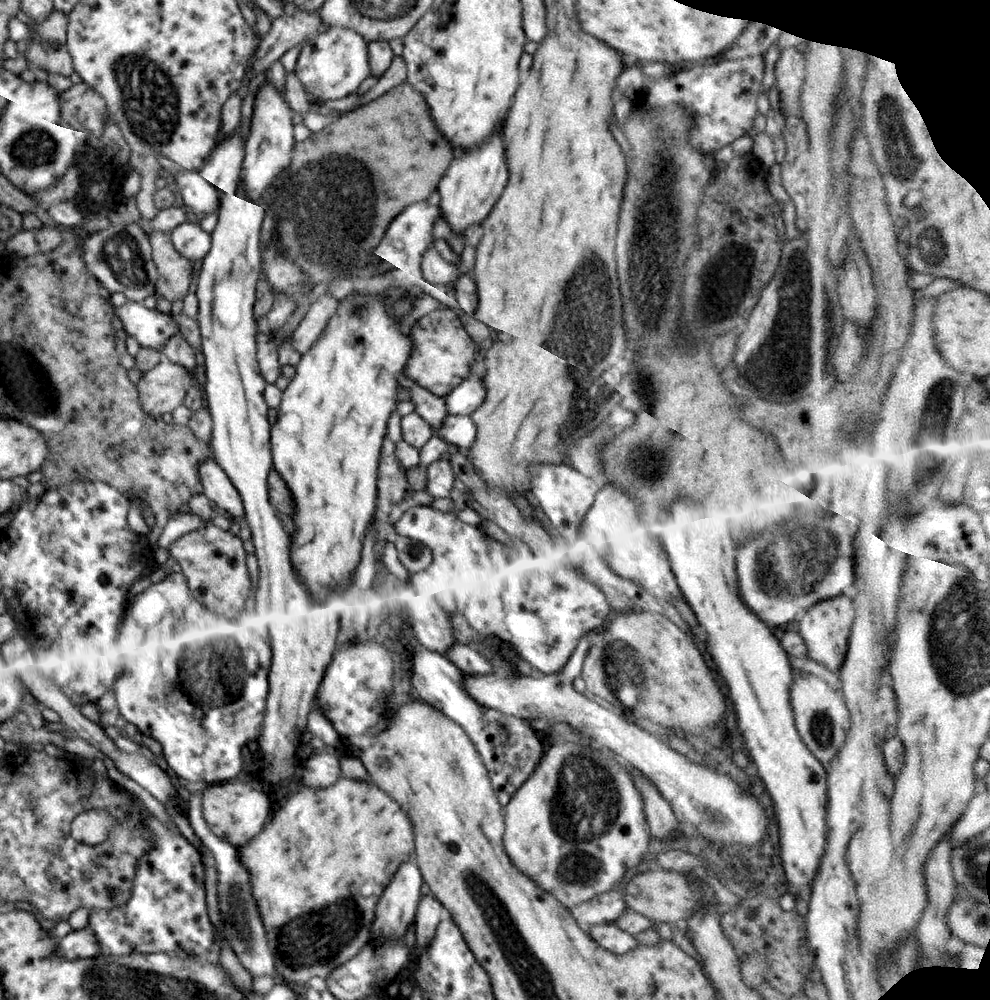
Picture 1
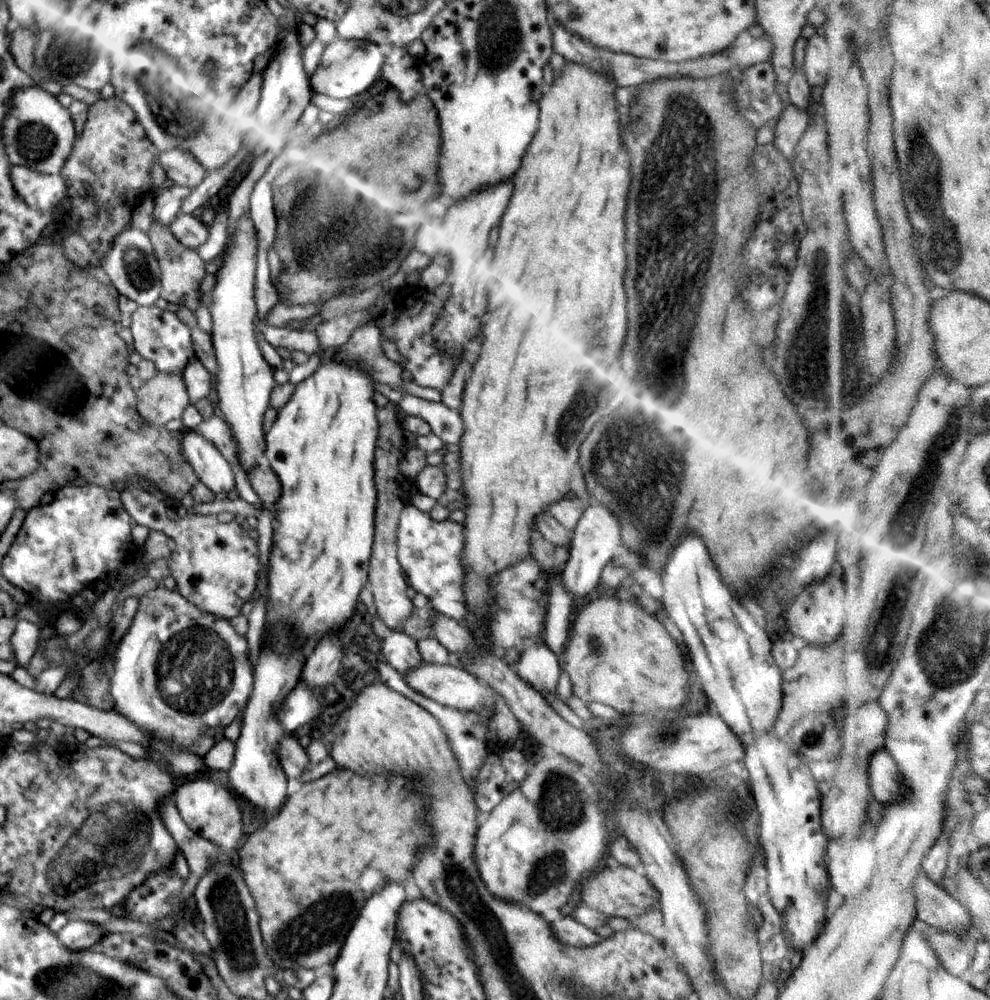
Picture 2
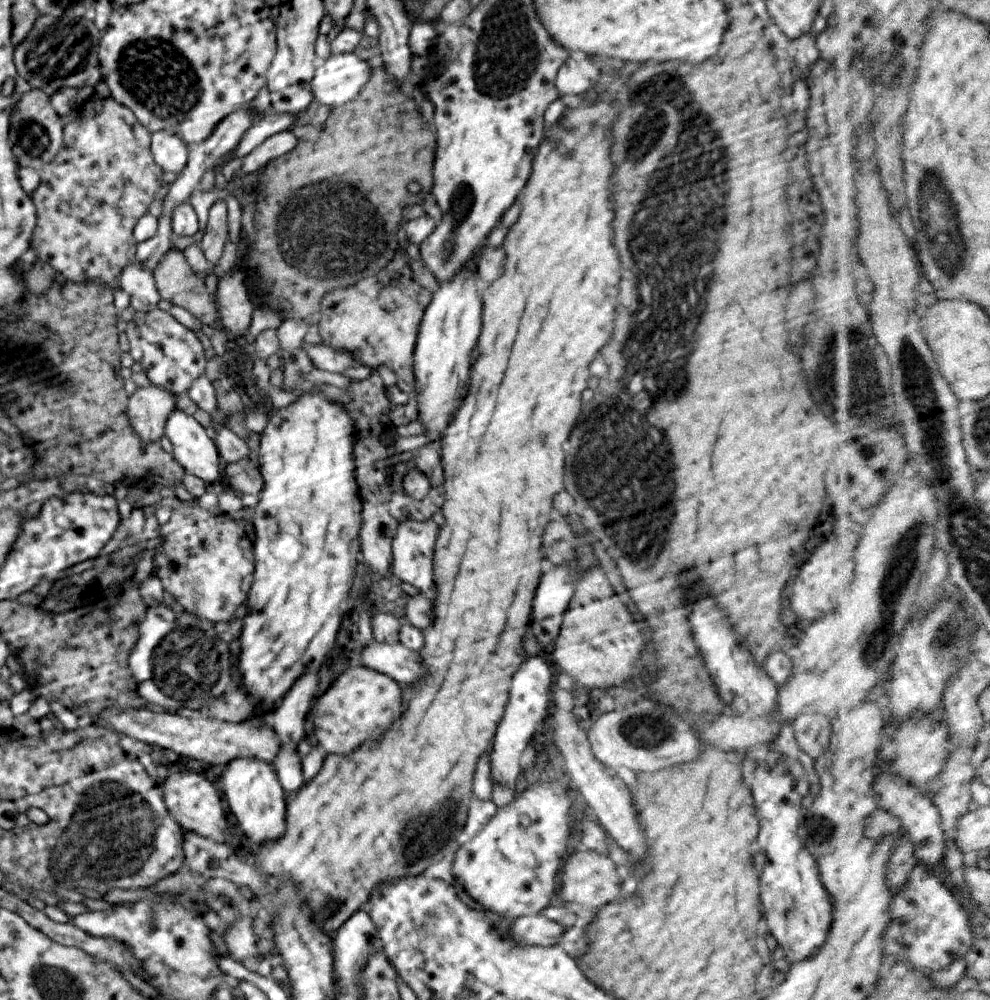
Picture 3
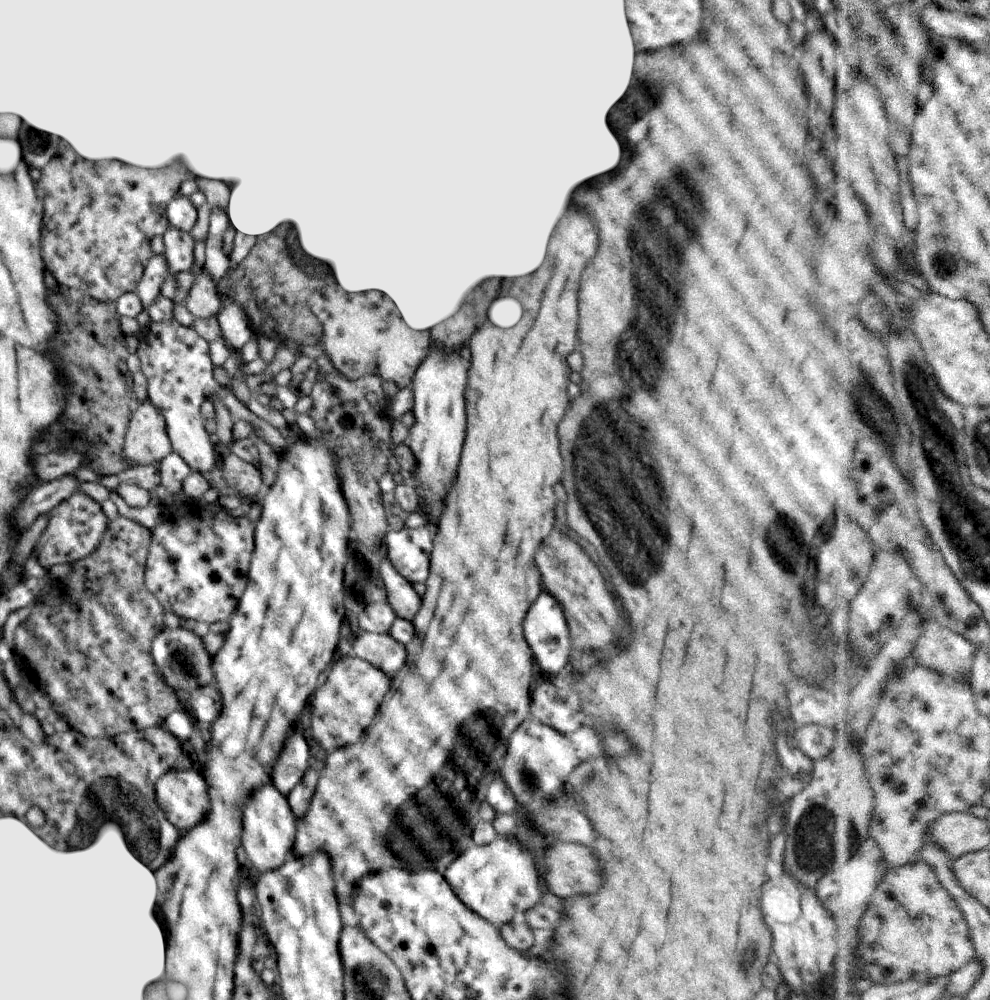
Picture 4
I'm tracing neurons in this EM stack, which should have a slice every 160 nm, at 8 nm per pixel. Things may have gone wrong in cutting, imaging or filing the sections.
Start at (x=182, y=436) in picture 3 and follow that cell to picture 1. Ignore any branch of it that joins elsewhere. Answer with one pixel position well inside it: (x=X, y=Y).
(x=215, y=483)

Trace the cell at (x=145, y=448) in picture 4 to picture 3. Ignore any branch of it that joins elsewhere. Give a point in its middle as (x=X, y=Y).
(x=150, y=408)

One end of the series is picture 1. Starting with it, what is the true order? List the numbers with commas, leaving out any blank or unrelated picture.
1, 2, 3, 4

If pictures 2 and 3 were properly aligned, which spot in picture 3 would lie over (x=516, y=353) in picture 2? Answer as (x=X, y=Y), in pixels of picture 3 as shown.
(x=508, y=349)

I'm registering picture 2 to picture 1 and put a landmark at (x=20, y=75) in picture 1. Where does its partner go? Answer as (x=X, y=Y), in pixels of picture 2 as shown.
(x=53, y=85)

